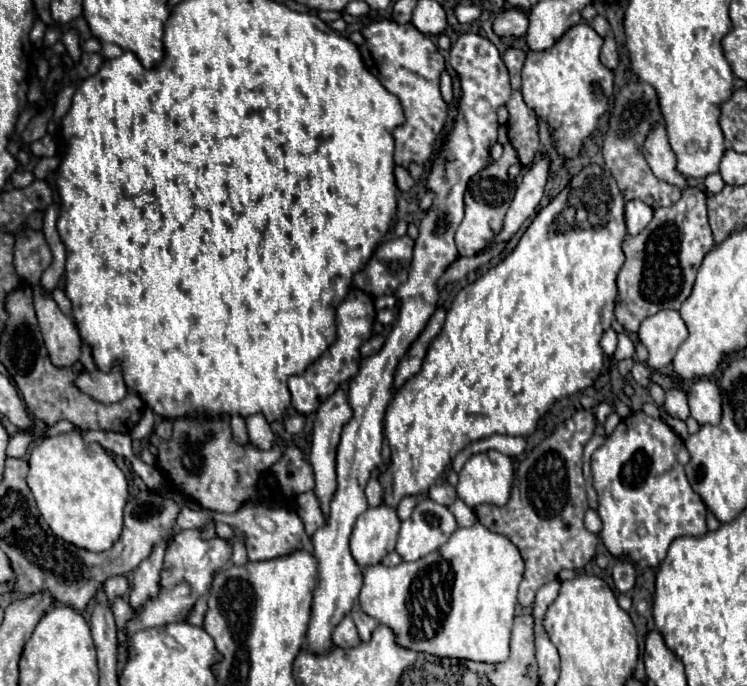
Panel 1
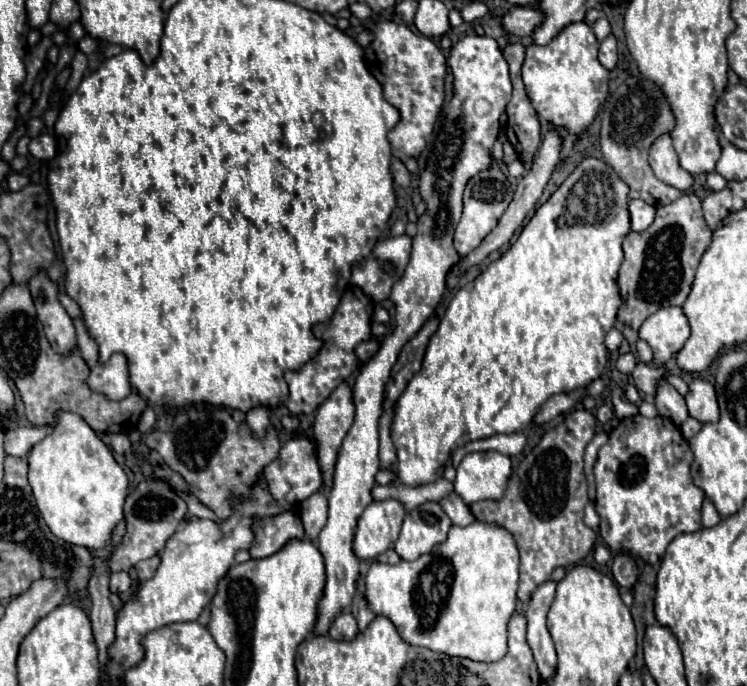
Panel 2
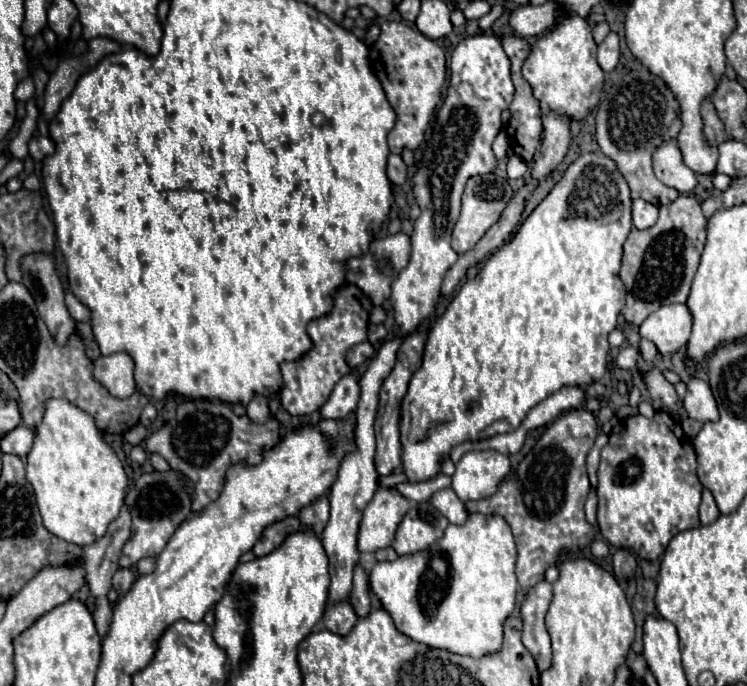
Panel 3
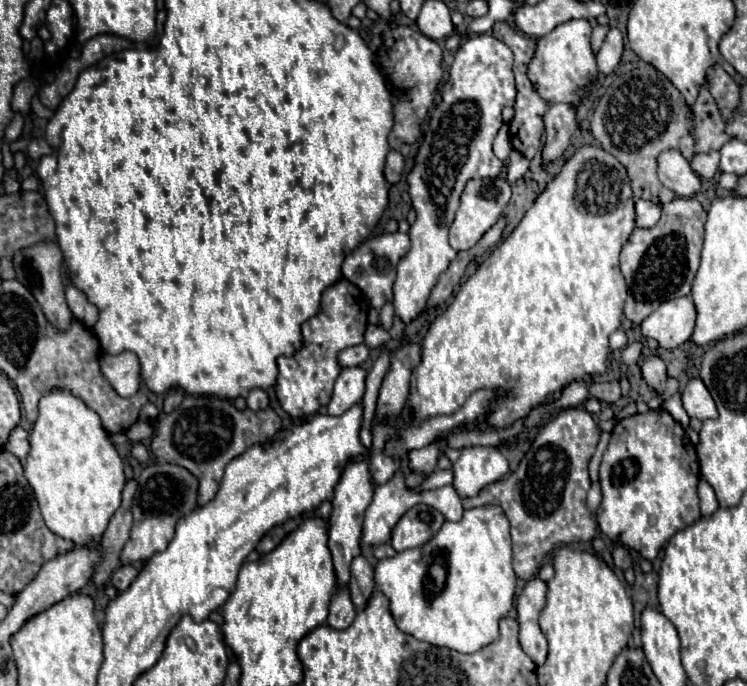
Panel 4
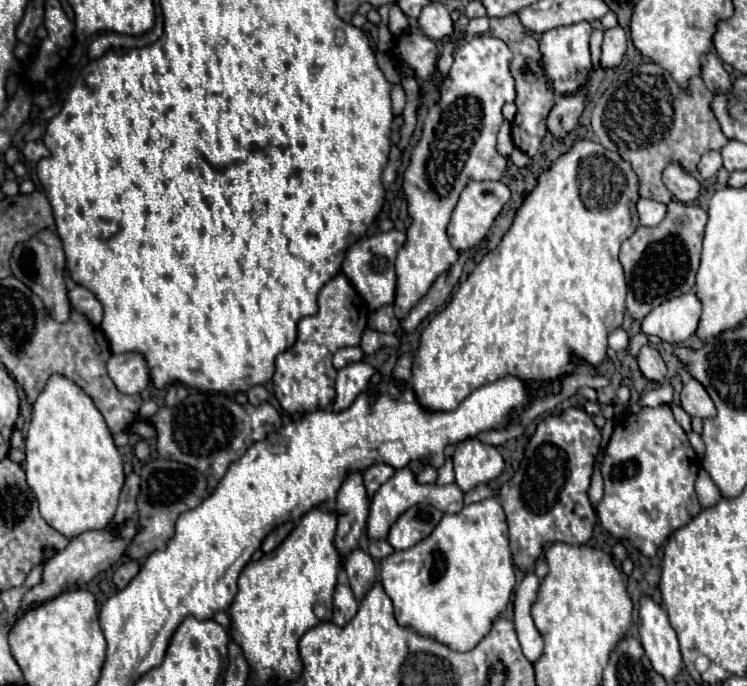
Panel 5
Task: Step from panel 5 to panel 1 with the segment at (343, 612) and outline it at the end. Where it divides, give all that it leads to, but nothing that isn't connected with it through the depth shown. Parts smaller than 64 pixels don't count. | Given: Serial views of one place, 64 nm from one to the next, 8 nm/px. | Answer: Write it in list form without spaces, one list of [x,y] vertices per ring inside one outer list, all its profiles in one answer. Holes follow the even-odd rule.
[[[346,616],[334,630],[332,634],[332,640],[338,648],[354,648],[360,644],[360,636],[356,632],[356,626],[354,626],[354,620],[350,616]]]

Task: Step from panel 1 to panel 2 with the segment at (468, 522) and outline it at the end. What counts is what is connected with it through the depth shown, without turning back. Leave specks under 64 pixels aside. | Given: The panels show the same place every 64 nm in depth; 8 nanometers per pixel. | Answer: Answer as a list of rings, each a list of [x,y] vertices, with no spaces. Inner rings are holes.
[[[454,492],[448,496],[448,498],[444,498],[442,502],[440,502],[440,506],[446,510],[446,514],[450,516],[450,520],[456,524],[456,526],[468,526],[468,524],[472,524],[476,518],[472,516],[472,512],[470,512],[470,508],[464,504],[464,500],[460,500],[460,496],[456,496]]]

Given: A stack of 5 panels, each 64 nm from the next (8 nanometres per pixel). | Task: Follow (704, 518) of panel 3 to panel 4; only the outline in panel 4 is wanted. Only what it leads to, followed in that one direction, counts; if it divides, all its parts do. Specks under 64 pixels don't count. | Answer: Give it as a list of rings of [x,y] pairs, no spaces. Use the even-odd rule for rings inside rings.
[[[708,482],[698,484],[698,496],[700,496],[700,512],[702,516],[712,516],[718,510],[718,500],[714,496],[714,490]]]

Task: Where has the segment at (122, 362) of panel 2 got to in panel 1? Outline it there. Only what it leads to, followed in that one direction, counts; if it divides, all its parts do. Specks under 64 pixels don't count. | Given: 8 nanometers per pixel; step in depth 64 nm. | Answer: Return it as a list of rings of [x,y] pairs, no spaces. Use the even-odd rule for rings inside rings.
[[[114,366],[114,370],[108,372],[108,374],[100,372],[100,370],[96,370],[94,374],[82,372],[74,380],[74,384],[84,394],[88,394],[90,398],[94,398],[102,404],[114,404],[114,402],[120,402],[126,396],[126,384],[122,380],[118,366]]]

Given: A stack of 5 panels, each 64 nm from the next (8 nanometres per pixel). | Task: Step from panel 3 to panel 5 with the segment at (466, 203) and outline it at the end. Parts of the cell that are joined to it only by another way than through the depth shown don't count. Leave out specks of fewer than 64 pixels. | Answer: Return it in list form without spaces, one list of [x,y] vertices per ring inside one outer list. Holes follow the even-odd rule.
[[[484,180],[484,182],[470,182],[462,194],[460,194],[460,200],[452,212],[452,220],[448,224],[448,238],[450,238],[450,244],[462,252],[462,250],[470,250],[474,248],[490,230],[490,226],[494,224],[496,216],[500,214],[502,206],[510,200],[510,190],[504,182],[496,180]]]

